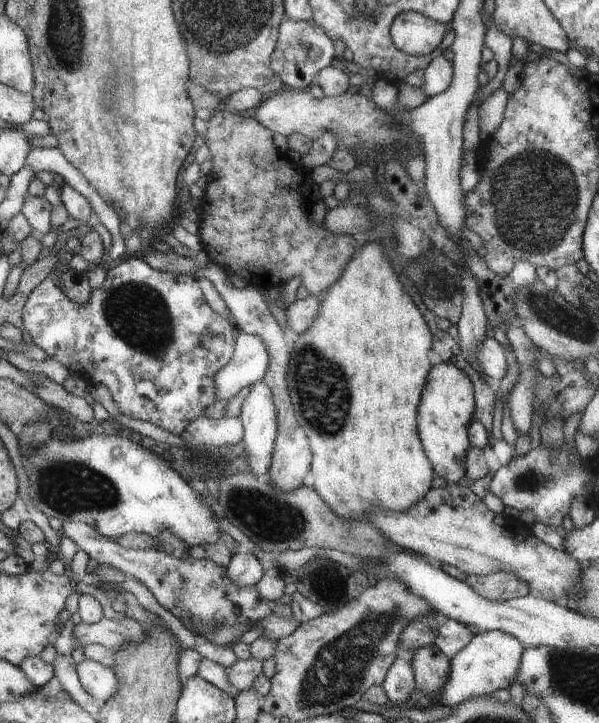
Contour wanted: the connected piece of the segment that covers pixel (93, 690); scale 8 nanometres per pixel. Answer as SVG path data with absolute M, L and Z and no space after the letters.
M85 658L75 665L77 678L83 690L93 698L105 702L117 690L117 680L113 671L95 660Z

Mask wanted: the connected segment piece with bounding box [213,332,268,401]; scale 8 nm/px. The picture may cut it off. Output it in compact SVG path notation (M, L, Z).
M238 332L234 342L234 351L229 362L226 362L225 366L222 366L221 370L218 370L217 374L213 375L214 400L231 399L239 390L241 390L241 388L243 388L243 386L249 387L253 382L259 381L265 374L267 363L267 348L265 348L265 344L261 342L261 338Z

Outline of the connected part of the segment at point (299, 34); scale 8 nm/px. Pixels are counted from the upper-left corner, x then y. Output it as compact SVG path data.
M287 19L278 26L278 35L270 54L269 68L279 76L284 88L301 90L309 86L316 76L316 72L334 63L332 39L327 36L321 26L317 26L312 19L295 21Z

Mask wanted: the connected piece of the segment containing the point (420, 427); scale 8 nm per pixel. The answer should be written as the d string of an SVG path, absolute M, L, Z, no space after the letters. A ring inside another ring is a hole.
M440 362L429 368L416 410L418 437L435 476L446 483L464 481L465 454L470 448L467 427L473 418L472 384L453 364Z

